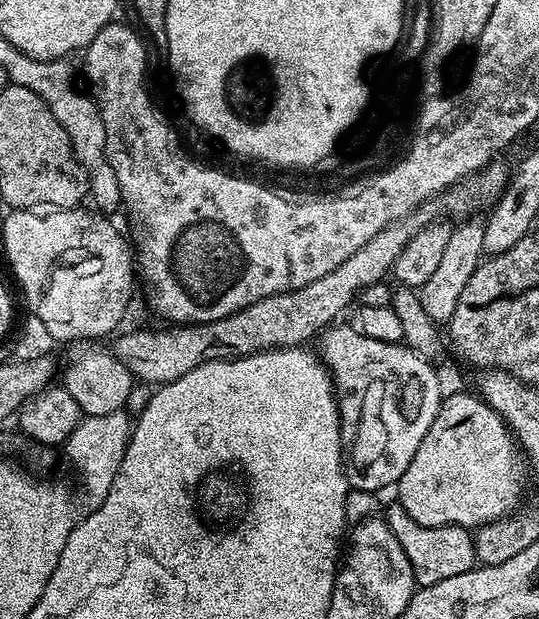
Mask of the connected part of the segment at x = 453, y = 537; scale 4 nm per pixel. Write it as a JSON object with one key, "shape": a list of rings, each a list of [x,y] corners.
{"shape":[[[392,503],[389,507],[386,520],[390,531],[394,531],[394,539],[402,543],[406,559],[410,559],[417,586],[438,583],[441,579],[462,575],[462,571],[470,571],[477,564],[473,534],[460,525],[422,527],[422,523],[414,523],[414,519],[410,519],[410,515],[406,515],[406,511],[398,503]]]}

